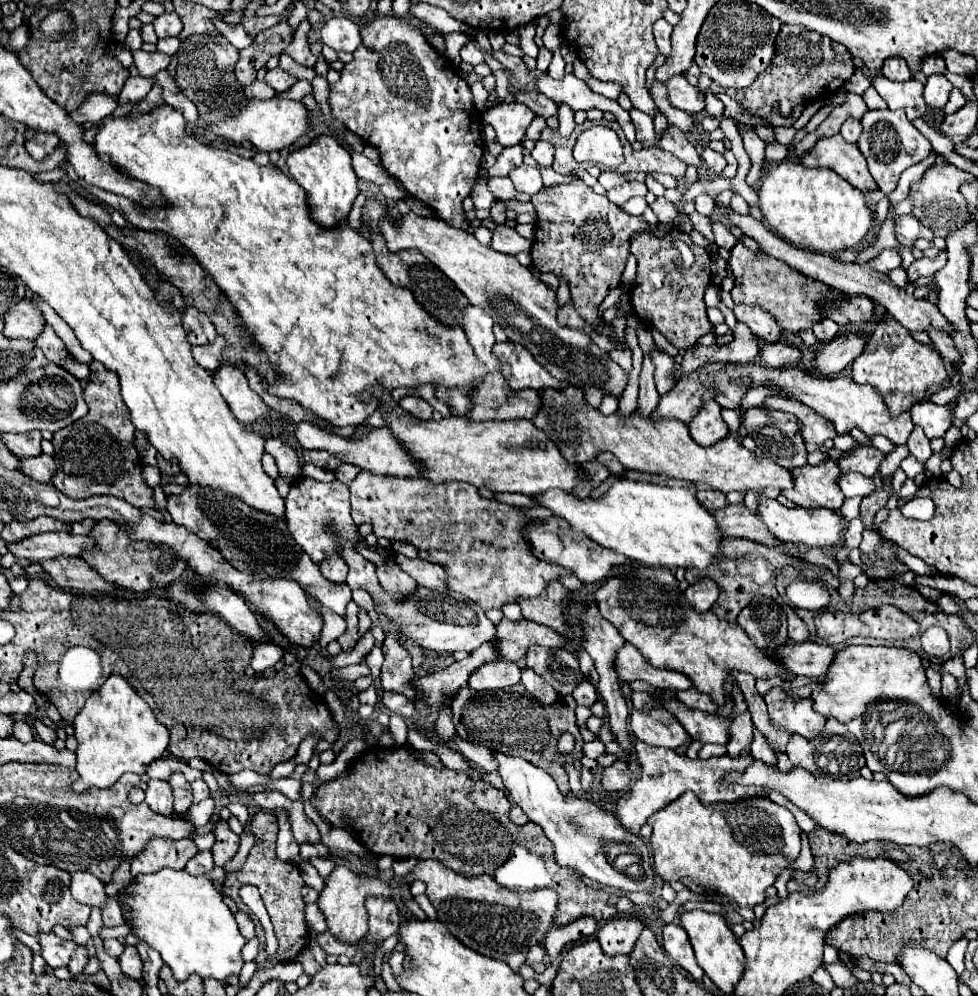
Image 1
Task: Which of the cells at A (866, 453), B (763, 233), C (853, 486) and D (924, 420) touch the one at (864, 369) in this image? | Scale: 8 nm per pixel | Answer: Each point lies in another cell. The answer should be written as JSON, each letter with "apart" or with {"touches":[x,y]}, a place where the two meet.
{"A":"apart","B":{"touches":[897,321]},"C":"apart","D":{"touches":[914,404]}}

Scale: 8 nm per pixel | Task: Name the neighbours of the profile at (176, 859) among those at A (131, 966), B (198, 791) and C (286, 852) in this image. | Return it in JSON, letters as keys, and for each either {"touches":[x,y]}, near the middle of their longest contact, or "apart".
{"A":"apart","B":"apart","C":"apart"}

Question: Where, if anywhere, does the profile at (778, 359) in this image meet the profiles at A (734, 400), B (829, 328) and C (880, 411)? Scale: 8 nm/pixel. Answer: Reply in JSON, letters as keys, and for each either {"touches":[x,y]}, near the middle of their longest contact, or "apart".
{"A":"apart","B":"apart","C":{"touches":[775,367]}}

